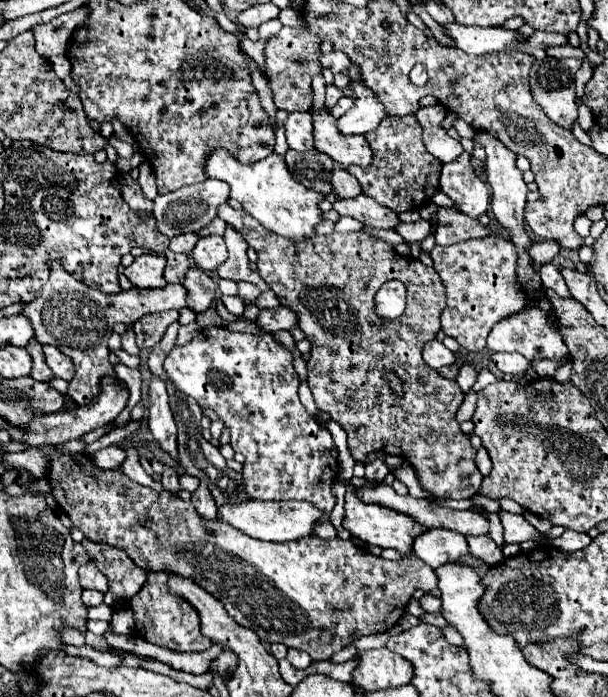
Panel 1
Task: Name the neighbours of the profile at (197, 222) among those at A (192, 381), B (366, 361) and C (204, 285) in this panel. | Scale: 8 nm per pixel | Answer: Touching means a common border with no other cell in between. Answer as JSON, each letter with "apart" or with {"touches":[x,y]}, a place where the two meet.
{"A":"apart","B":{"touches":[218,209]},"C":"apart"}

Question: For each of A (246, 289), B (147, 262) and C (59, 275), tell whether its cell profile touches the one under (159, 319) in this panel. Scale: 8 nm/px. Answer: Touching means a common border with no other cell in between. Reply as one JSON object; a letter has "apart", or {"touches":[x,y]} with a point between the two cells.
{"A":"apart","B":"apart","C":{"touches":[155,312]}}

